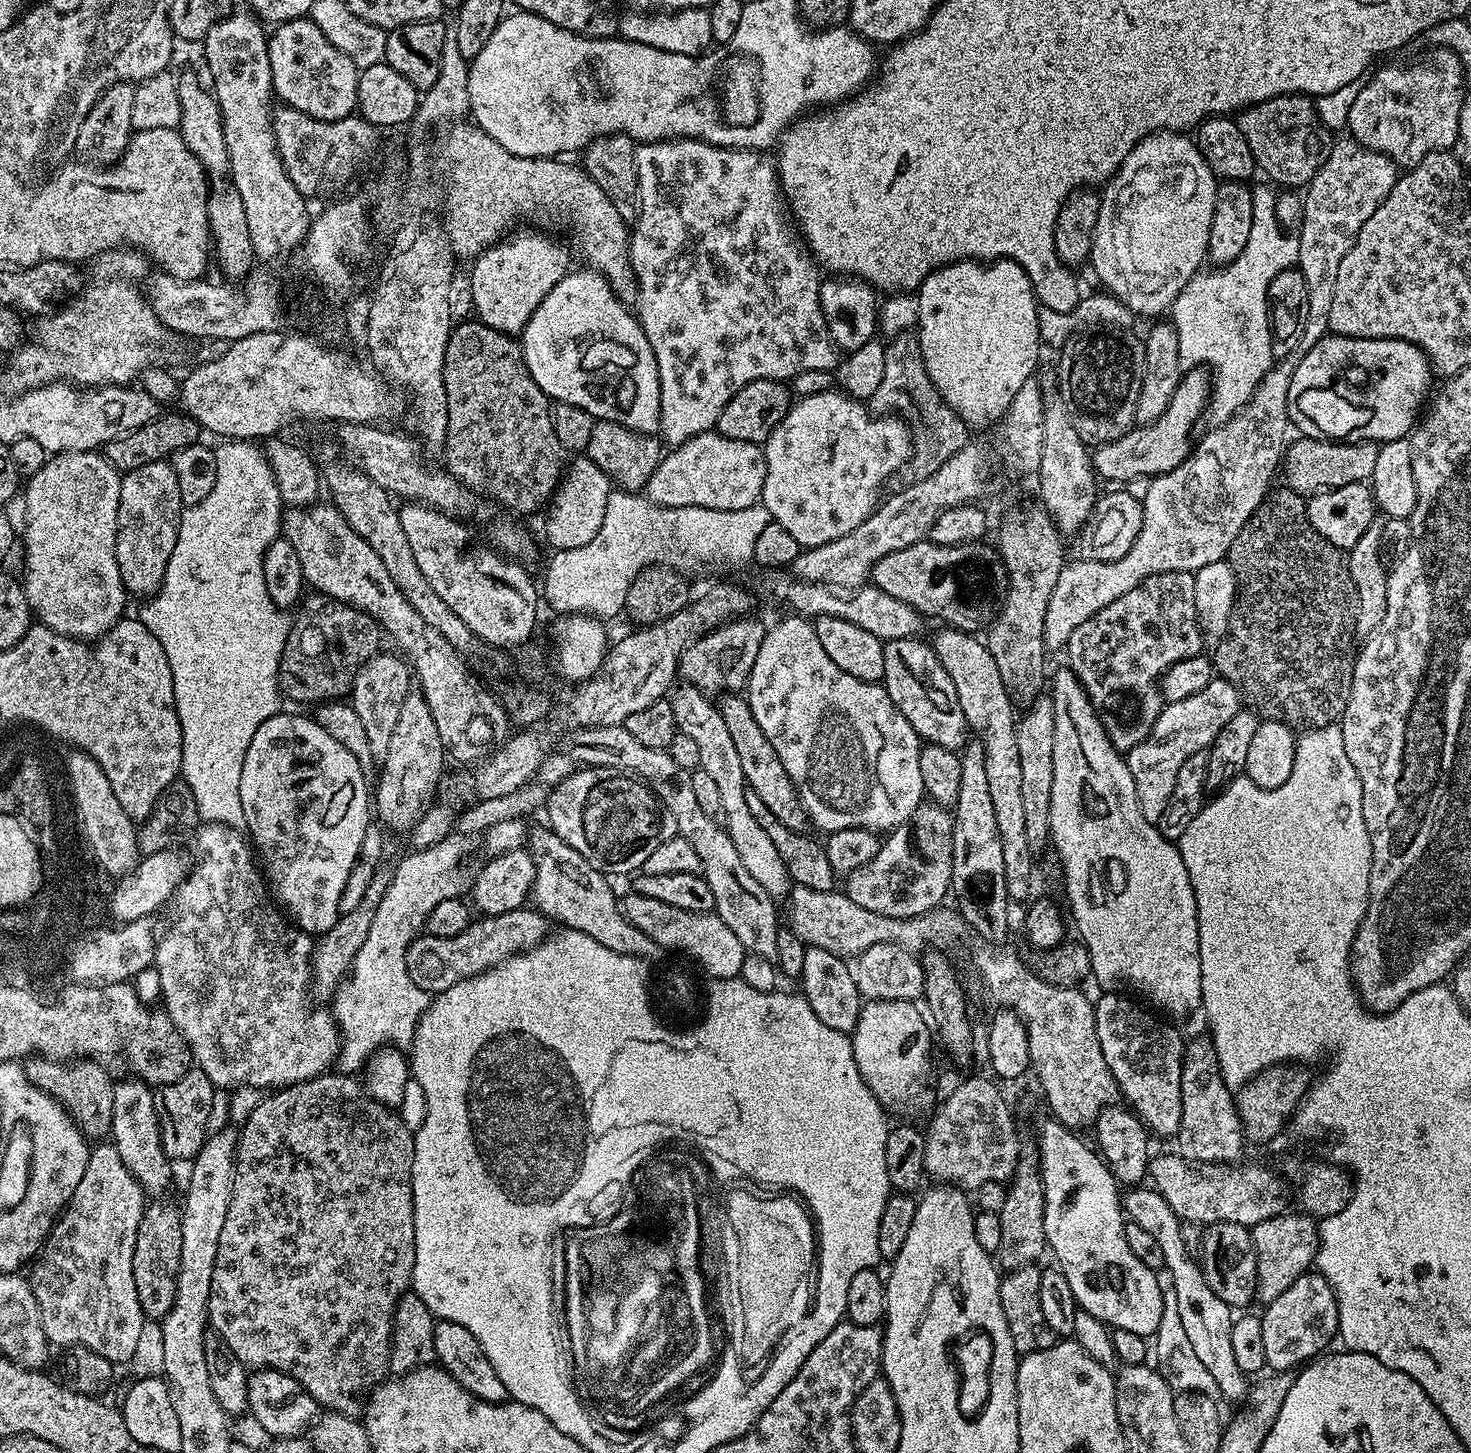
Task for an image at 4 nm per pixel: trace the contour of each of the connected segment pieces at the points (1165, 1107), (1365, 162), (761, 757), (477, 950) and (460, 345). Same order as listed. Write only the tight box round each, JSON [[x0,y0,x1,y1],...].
[[1094,990,1185,1137],[1298,138,1398,353],[718,693,810,833],[408,906,549,992],[442,318,566,512]]

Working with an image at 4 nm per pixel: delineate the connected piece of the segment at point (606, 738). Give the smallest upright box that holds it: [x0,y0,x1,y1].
[570,724,781,961]

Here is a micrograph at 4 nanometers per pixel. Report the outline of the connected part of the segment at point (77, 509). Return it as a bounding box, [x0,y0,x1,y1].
[22,451,130,642]

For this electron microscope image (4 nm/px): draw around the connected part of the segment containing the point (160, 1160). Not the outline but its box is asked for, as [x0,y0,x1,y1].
[110,1079,173,1196]

